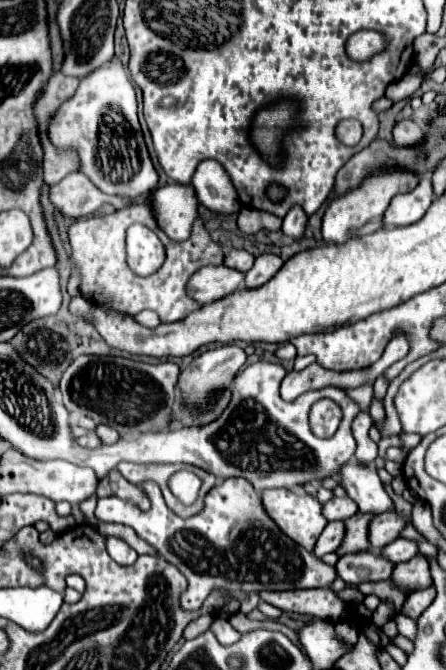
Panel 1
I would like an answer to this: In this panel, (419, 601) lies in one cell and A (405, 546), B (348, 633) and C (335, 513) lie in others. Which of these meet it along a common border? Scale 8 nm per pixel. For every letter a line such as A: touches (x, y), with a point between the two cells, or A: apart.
A: apart
B: apart
C: apart

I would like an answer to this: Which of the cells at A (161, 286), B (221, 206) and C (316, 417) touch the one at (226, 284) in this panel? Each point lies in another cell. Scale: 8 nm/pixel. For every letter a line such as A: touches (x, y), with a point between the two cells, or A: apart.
A: touches (191, 276)
B: apart
C: apart

